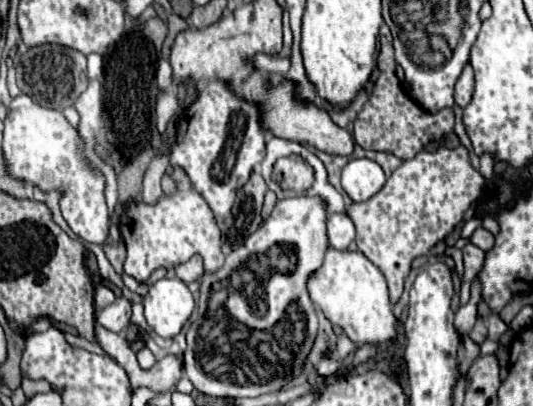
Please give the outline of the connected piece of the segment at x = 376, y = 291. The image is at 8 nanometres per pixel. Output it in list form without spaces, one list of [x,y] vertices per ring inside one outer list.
[[[327,249],[325,253],[325,263],[323,267],[309,279],[307,283],[311,301],[315,305],[321,307],[321,311],[325,313],[325,317],[331,323],[337,323],[343,333],[357,345],[381,345],[387,341],[393,341],[397,337],[397,319],[393,315],[393,307],[389,301],[389,291],[387,291],[387,283],[383,273],[359,251],[335,251],[335,249]]]

